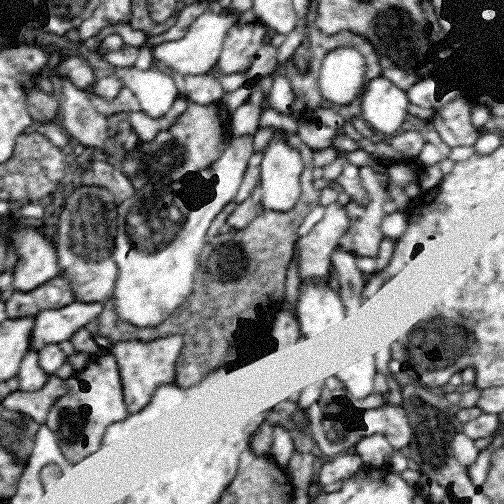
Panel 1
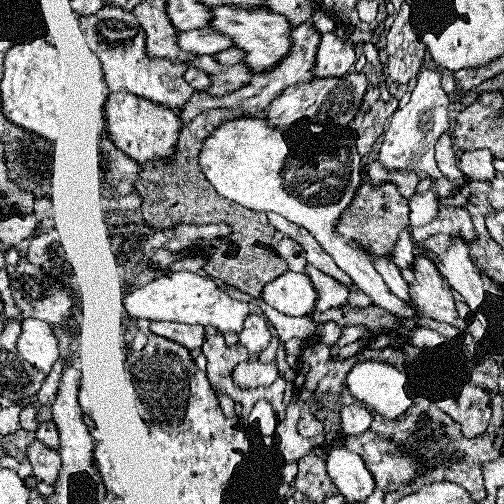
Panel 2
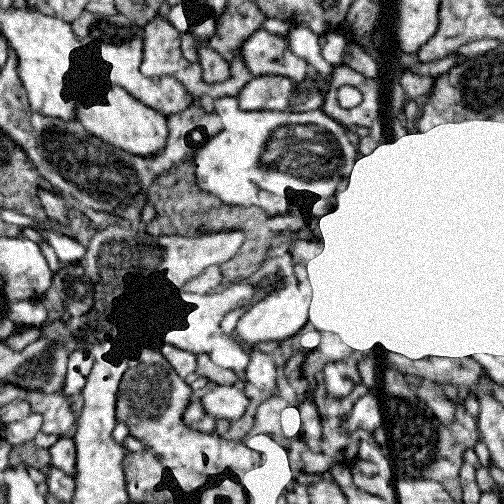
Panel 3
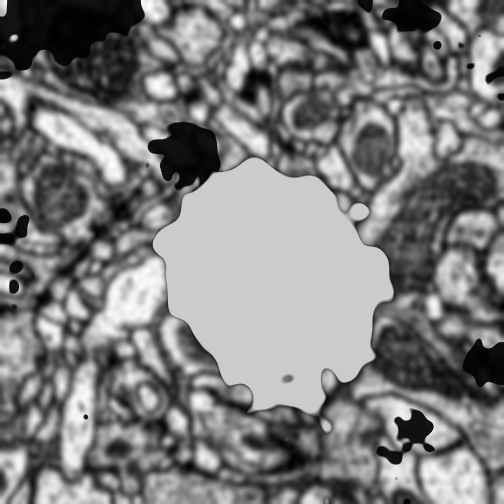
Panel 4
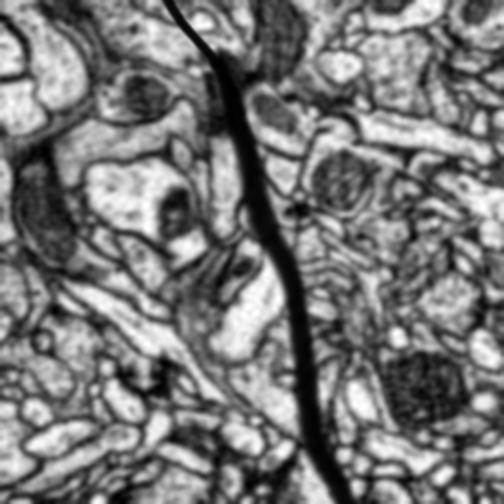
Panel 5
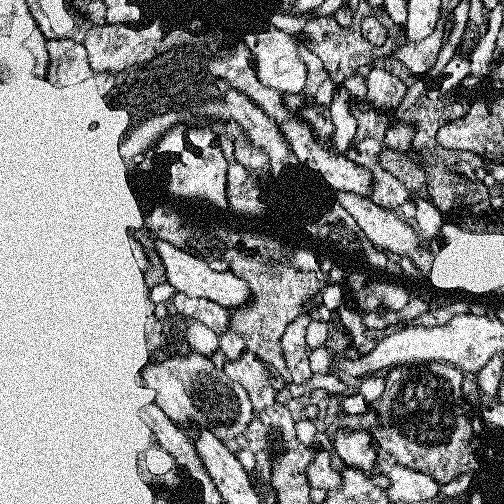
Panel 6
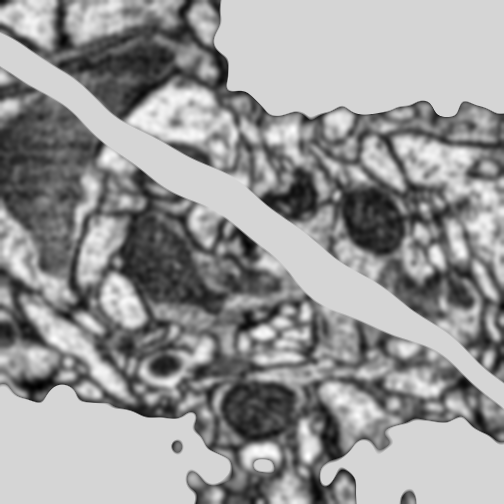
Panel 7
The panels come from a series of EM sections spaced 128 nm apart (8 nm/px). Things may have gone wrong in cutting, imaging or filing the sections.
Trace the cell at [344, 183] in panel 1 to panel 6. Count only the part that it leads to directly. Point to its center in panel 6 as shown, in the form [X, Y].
[198, 391]

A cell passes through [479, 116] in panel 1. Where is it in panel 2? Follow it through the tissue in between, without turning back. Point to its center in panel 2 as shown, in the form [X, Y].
[336, 503]

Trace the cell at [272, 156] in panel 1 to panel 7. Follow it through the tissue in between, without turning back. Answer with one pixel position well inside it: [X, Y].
[121, 303]

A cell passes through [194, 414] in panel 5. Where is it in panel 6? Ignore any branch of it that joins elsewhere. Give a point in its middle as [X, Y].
[431, 222]

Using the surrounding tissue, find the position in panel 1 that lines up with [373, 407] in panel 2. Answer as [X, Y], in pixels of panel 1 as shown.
[364, 76]

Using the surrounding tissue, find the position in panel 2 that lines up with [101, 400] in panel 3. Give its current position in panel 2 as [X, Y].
[69, 393]

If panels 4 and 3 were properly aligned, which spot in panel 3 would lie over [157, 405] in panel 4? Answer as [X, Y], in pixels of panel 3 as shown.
[343, 85]

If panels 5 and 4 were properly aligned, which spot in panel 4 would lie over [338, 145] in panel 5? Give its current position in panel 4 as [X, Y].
[350, 112]

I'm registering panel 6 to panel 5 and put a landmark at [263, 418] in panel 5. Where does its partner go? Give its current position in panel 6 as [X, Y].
[419, 226]

